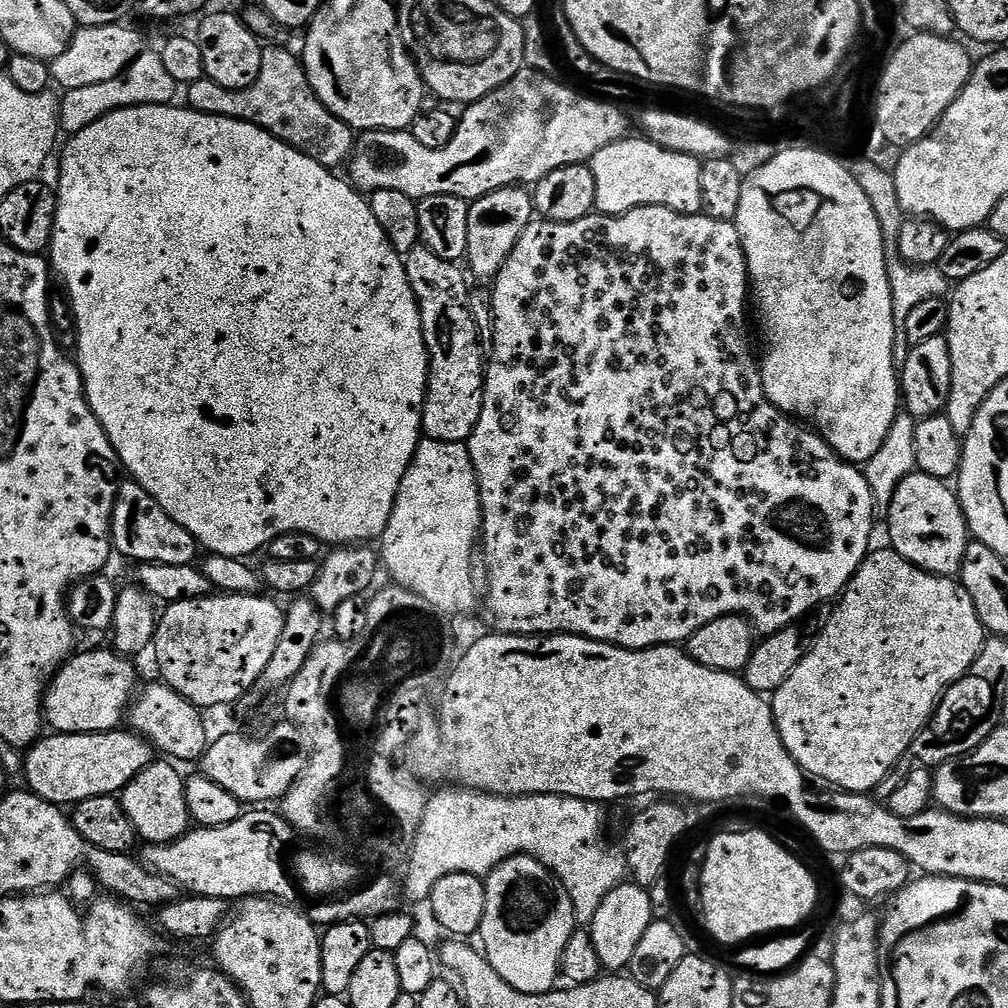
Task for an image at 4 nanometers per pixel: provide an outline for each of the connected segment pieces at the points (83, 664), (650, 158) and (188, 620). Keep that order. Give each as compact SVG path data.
M115 650L108 652L77 651L52 677L51 684L44 694L44 719L53 733L73 736L87 732L115 732L121 727L120 719L125 719L137 691L136 668L131 659L121 656Z
M625 138L598 150L590 161L594 176L595 211L605 216L621 216L642 206L666 206L687 216L703 209L701 161L690 154L671 152L647 138Z
M230 592L199 596L167 605L156 621L154 653L156 664L160 667L159 679L201 710L220 708L223 704L235 705L252 691L262 670L266 670L270 663L274 646L278 646L278 637L282 634L285 615L285 609L267 600L264 594L247 596Z

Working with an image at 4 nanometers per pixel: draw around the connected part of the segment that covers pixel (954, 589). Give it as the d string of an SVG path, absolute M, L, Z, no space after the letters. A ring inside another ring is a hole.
M884 546L881 552L869 551L852 576L851 582L840 593L834 607L836 609L833 610L832 617L825 622L820 637L817 640L815 637L811 641L808 653L804 655L802 662L798 662L798 666L788 675L786 682L782 682L782 686L771 693L770 703L778 734L786 750L803 772L809 777L817 776L818 779L825 780L828 783L825 785L833 789L868 794L882 782L886 772L906 754L915 736L928 724L945 690L970 672L972 664L985 644L986 629L982 626L974 610L974 602L963 584L947 576L935 576L933 572L924 572L918 566L906 562L906 558L902 558L888 546Z

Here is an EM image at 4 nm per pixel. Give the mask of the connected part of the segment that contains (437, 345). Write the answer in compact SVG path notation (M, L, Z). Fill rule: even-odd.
M423 246L407 252L403 262L420 307L428 347L428 393L424 399L422 432L429 440L462 444L472 437L482 414L486 371L486 356L480 353L480 335L468 305L469 277L459 263L438 258L438 254Z

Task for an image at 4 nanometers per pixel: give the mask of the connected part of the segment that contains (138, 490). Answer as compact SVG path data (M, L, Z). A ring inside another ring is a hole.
M135 482L121 483L116 490L116 501L112 511L112 546L126 559L136 564L165 564L166 566L195 565L198 545L196 539L186 530L186 526L178 526L162 506L142 486Z

